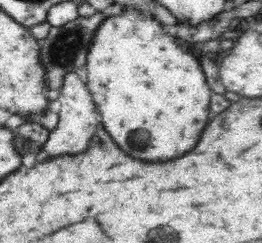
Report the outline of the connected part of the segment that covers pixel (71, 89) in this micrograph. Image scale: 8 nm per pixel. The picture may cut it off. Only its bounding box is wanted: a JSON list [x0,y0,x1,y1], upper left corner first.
[42,71,101,158]

